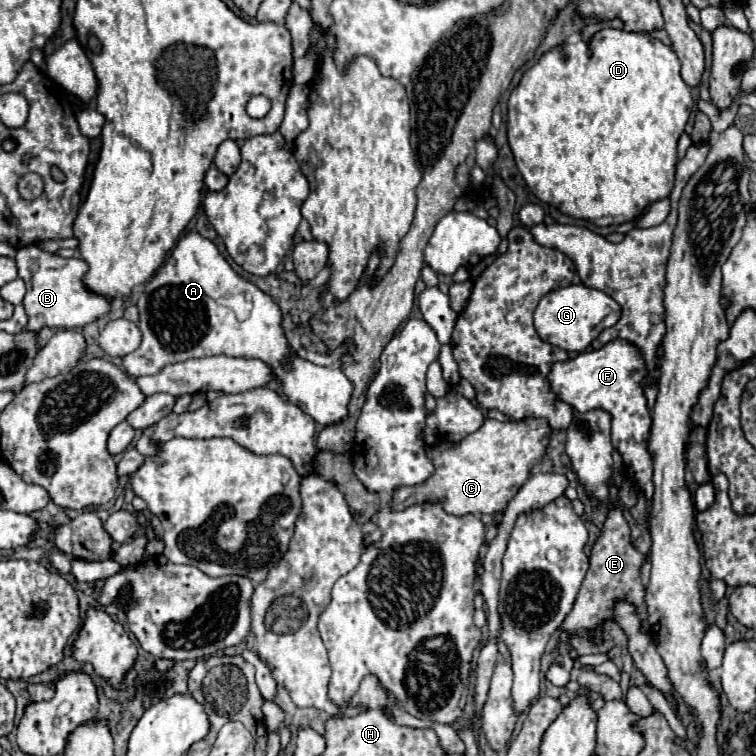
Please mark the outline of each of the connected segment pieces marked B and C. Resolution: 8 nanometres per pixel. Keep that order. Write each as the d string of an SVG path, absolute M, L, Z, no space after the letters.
M27 246L17 250L15 262L17 262L19 276L25 280L27 286L27 296L23 300L23 306L29 316L27 330L39 332L45 326L83 328L103 318L111 310L111 298L103 294L95 294L83 284L83 276L89 270L89 266L79 256L61 258L57 254L49 254L41 250L39 246Z
M523 418L523 420L485 420L483 426L465 436L463 442L441 443L429 448L429 456L435 464L435 474L419 486L397 488L393 492L391 508L403 510L411 504L419 504L423 500L445 498L445 508L449 514L465 516L465 514L495 514L503 512L509 500L517 494L517 490L527 482L531 470L543 460L551 426L545 418Z

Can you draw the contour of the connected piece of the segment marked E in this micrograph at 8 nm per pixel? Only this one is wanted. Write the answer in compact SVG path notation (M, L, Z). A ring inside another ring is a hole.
M613 508L605 520L599 540L595 542L595 546L591 550L589 570L587 570L587 576L585 576L583 586L579 590L579 596L575 600L575 606L567 614L567 618L561 626L569 634L575 634L575 632L583 634L585 630L597 628L605 618L613 618L611 610L615 606L615 600L619 600L619 598L627 598L637 608L637 614L645 616L645 606L641 606L643 596L645 596L645 588L639 578L639 568L643 564L643 556L631 546L629 534L631 534L631 530L629 530L627 520L623 518L623 512Z

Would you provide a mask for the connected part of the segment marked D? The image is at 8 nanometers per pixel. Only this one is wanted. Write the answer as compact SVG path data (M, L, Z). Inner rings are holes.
M601 30L597 32L589 42L565 42L549 52L545 52L527 72L523 72L519 84L511 90L511 96L507 100L507 136L509 136L509 146L513 150L517 170L525 178L527 186L531 192L547 204L557 206L563 214L569 214L573 218L583 218L589 220L597 226L611 226L611 224L621 224L633 220L637 214L641 214L649 204L667 198L673 180L675 180L675 160L677 160L677 140L685 130L685 124L689 120L691 108L693 108L693 98L689 86L683 82L681 74L681 62L673 48L665 46L661 40L651 38L649 34L641 32L625 32L625 30Z

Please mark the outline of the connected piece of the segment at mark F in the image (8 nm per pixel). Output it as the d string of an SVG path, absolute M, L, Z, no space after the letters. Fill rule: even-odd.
M611 340L599 350L581 352L579 356L555 364L549 372L549 382L553 392L571 404L577 412L589 412L595 408L603 408L613 416L611 442L623 458L625 478L651 502L653 496L653 466L651 456L647 452L647 438L651 428L651 412L647 408L647 398L643 392L643 378L647 376L645 360L641 350L627 340Z

